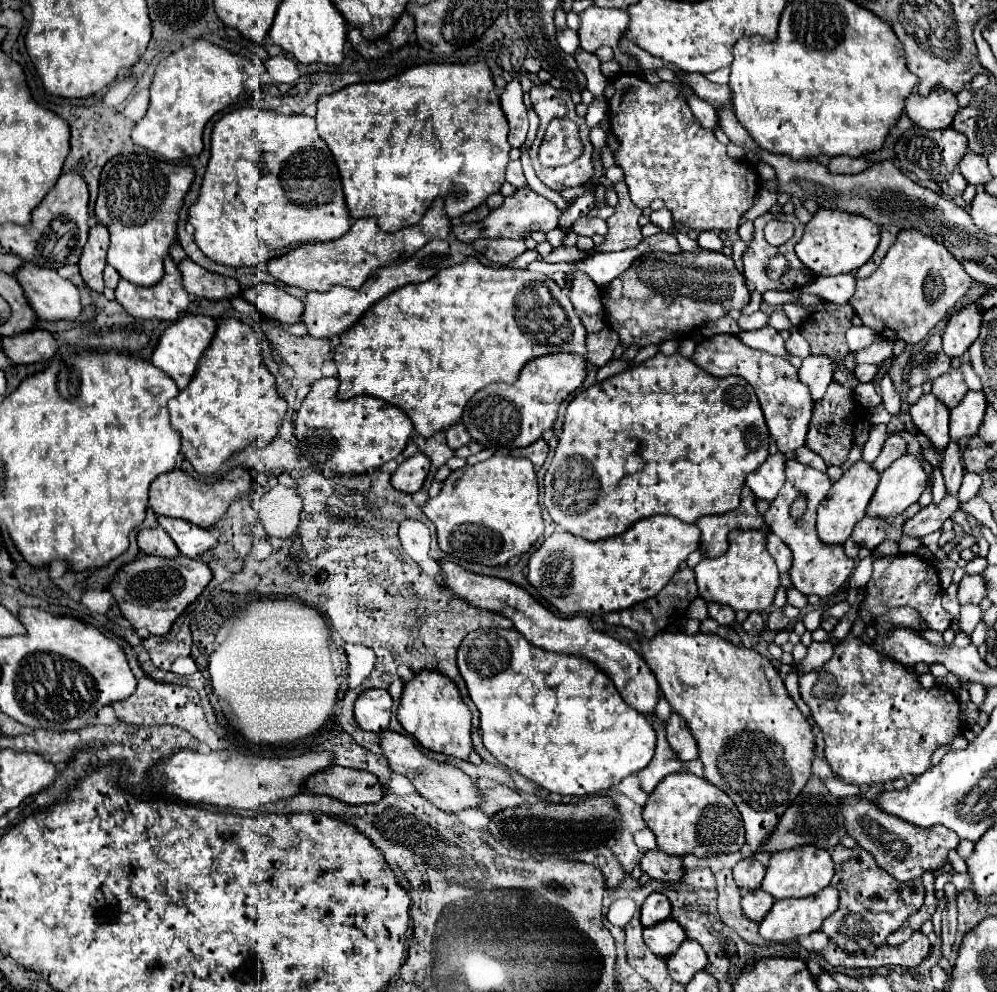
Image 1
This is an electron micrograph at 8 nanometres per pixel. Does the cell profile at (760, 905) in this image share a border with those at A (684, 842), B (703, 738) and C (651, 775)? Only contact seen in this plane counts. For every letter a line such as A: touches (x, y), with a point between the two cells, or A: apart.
A: apart
B: apart
C: apart

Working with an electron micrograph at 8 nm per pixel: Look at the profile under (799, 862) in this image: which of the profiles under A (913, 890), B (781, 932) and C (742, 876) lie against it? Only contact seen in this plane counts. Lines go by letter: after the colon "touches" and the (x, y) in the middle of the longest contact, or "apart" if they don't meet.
A: touches (834, 867)
B: touches (804, 897)
C: touches (763, 877)

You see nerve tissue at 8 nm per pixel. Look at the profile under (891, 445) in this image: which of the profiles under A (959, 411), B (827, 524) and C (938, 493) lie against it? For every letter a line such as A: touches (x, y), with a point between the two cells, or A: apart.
A: apart
B: touches (873, 468)
C: apart

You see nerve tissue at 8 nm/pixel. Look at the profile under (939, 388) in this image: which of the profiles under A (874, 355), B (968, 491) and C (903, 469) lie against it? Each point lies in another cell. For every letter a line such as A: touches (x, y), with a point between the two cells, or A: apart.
A: apart
B: apart
C: apart

